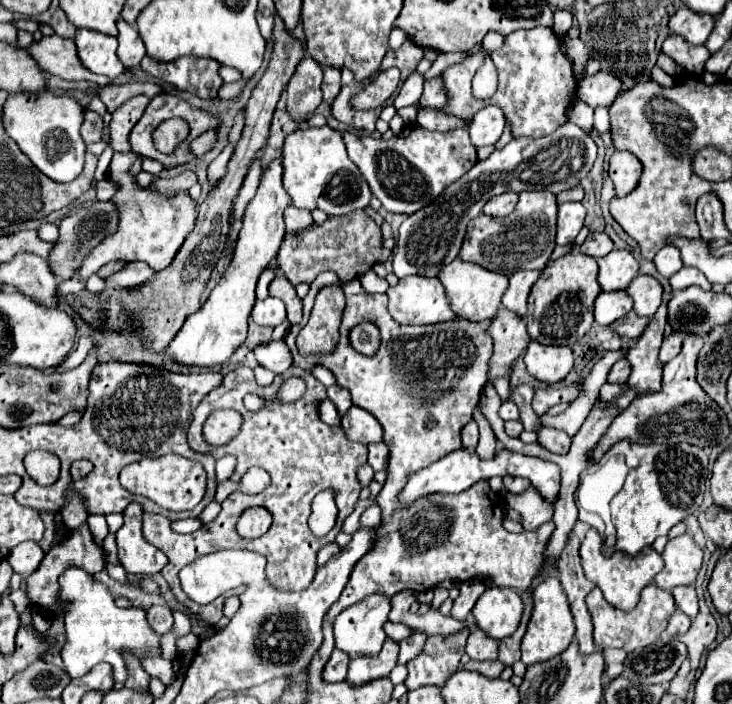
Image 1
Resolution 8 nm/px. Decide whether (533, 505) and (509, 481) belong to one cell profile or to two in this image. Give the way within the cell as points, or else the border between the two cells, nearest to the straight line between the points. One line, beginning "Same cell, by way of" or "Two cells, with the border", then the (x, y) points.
Two cells, with the border (508, 493), (519, 494), (525, 492), (526, 490), (528, 490), (528, 488), (532, 487)

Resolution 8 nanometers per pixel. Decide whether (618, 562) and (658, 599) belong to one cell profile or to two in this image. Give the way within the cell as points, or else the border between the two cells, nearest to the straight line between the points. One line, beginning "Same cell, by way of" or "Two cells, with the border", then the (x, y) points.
Two cells, with the border (596, 587), (602, 590), (603, 597), (612, 606), (624, 612), (629, 612), (638, 605), (641, 591), (648, 584), (653, 583)

